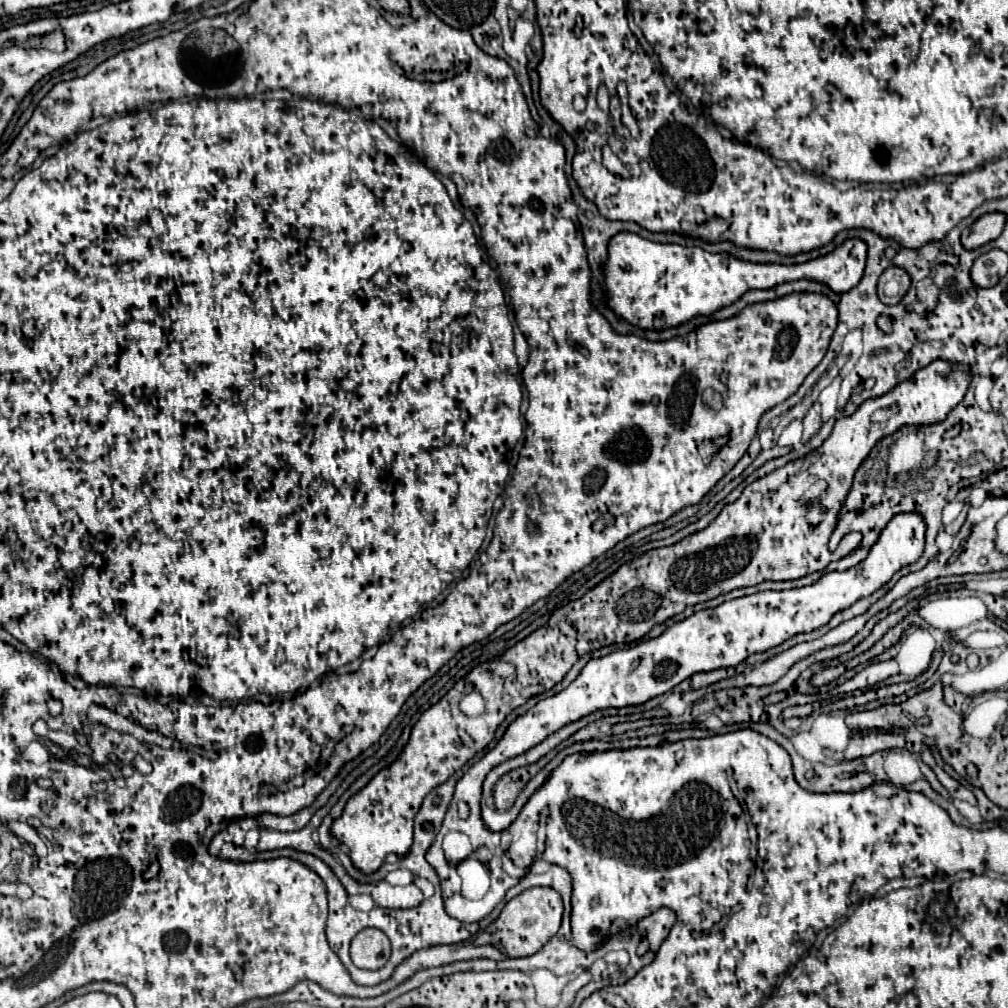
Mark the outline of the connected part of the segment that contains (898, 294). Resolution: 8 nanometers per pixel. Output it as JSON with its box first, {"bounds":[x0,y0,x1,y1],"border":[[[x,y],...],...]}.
{"bounds":[879,266,911,304],"border":[[[889,266],[879,278],[879,300],[883,304],[899,304],[911,286],[909,274],[899,266]]]}

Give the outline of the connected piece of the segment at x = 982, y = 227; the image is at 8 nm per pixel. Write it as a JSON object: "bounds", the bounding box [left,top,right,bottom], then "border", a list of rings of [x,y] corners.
{"bounds":[961,212,1007,250],"border":[[[989,212],[989,214],[983,214],[981,218],[977,218],[971,226],[967,226],[961,234],[961,242],[967,250],[973,250],[973,248],[979,248],[995,238],[999,238],[999,234],[1003,232],[1003,226],[1007,222],[1007,216],[1005,214],[999,214],[999,212]]]}

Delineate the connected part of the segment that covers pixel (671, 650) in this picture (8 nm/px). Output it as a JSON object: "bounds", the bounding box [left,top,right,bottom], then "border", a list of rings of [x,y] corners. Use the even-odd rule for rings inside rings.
{"bounds":[427,512,927,922],"border":[[[915,512],[897,514],[883,528],[879,540],[871,546],[867,558],[863,562],[859,562],[857,566],[853,566],[845,572],[829,572],[819,582],[815,582],[811,586],[783,590],[783,592],[757,592],[751,596],[723,602],[717,608],[695,612],[693,616],[689,616],[681,622],[675,622],[661,636],[657,636],[653,640],[635,643],[623,650],[616,650],[609,656],[589,660],[585,664],[585,668],[581,670],[581,674],[565,690],[537,702],[529,712],[525,712],[523,716],[513,720],[509,724],[509,728],[505,730],[503,738],[497,742],[497,746],[491,748],[479,762],[475,762],[455,786],[453,806],[459,800],[467,802],[471,808],[469,818],[461,820],[457,816],[457,812],[447,812],[435,842],[427,850],[427,862],[435,868],[439,880],[441,880],[441,892],[443,892],[443,902],[445,902],[447,914],[461,920],[461,922],[479,922],[505,898],[507,890],[513,886],[513,880],[517,882],[517,878],[511,878],[501,868],[503,850],[499,846],[499,834],[489,832],[481,820],[481,810],[479,810],[481,784],[491,768],[495,768],[497,764],[501,764],[509,758],[515,758],[517,754],[531,750],[533,746],[543,742],[549,734],[557,732],[565,724],[575,722],[595,710],[643,704],[659,694],[669,692],[673,686],[691,678],[697,672],[711,672],[717,668],[743,664],[751,654],[765,652],[773,646],[779,646],[781,642],[793,638],[795,634],[813,632],[813,630],[825,626],[835,612],[845,610],[851,604],[855,604],[859,598],[873,594],[883,584],[887,584],[897,570],[917,562],[925,550],[925,530],[927,530],[927,524],[923,522],[921,514],[915,514]],[[451,830],[465,832],[473,846],[489,846],[489,850],[495,856],[489,862],[491,888],[481,900],[469,900],[461,894],[459,876],[445,862],[441,840]]]}

